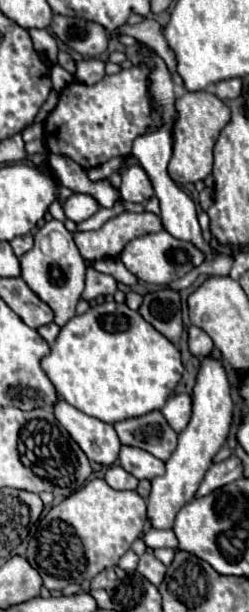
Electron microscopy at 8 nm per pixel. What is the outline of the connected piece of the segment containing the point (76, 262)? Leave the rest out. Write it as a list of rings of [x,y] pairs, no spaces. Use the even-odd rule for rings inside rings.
[[[47,220],[45,226],[35,234],[35,246],[27,254],[23,254],[23,258],[21,258],[21,278],[27,282],[31,292],[35,296],[39,296],[41,300],[45,300],[45,304],[53,310],[55,324],[59,324],[59,326],[65,326],[65,322],[75,316],[75,306],[77,306],[81,292],[83,292],[83,286],[85,286],[85,270],[87,270],[87,264],[81,258],[77,246],[73,242],[73,234],[59,220]],[[51,230],[59,230],[69,242],[69,252],[59,260],[53,260],[39,250],[39,240],[45,234],[49,234]]]

